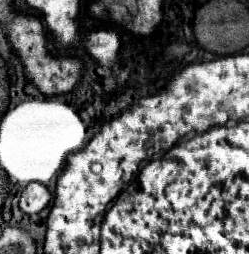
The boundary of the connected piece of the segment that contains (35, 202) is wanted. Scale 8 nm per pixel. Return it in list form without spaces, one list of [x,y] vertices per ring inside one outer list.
[[[32,182],[26,186],[26,190],[22,192],[20,198],[20,208],[26,214],[38,214],[40,210],[44,210],[52,200],[52,194],[48,192],[48,188],[44,184]]]

